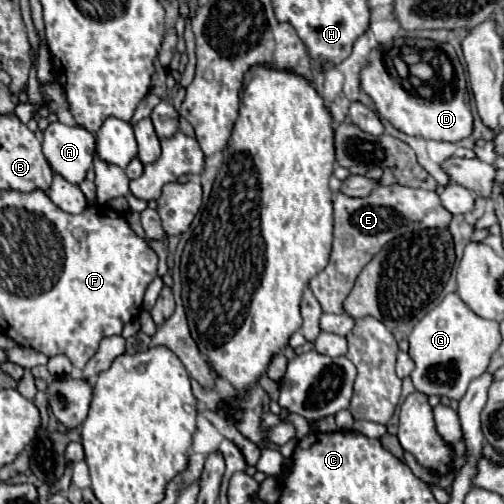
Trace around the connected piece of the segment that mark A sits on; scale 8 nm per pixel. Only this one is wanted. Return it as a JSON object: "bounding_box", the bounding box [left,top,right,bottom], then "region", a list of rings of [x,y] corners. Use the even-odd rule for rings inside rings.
{"bounding_box":[42,121,96,183],"region":[[[56,121],[46,127],[42,147],[50,167],[58,175],[70,183],[82,183],[92,167],[96,137],[84,127],[68,127]]]}

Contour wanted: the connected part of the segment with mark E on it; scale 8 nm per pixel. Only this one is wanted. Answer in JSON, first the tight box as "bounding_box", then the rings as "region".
{"bounding_box":[310,185,452,313],"region":[[[404,185],[378,187],[374,195],[366,199],[346,199],[342,193],[334,193],[334,247],[330,261],[324,271],[320,271],[312,281],[310,289],[322,305],[324,313],[342,313],[342,301],[348,297],[354,287],[356,277],[362,267],[394,237],[420,231],[420,229],[448,229],[452,213],[446,211],[440,203],[436,191],[410,189]]]}

